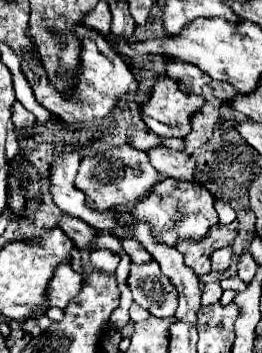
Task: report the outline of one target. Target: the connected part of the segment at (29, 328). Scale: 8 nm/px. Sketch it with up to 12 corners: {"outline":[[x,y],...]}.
{"outline":[[47,315],[33,317],[21,325],[31,337],[39,337],[53,321]]}

